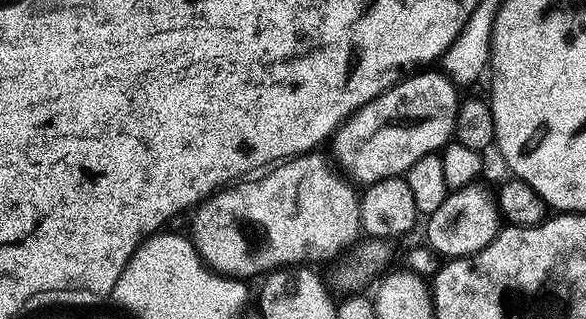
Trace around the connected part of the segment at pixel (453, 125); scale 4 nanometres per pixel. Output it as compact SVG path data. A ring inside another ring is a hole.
M418 70L398 80L397 83L394 84L393 87L387 89L383 95L376 96L371 102L367 102L363 107L361 107L358 112L354 112L353 115L337 129L335 135L332 137L331 145L333 144L333 150L338 156L336 156L338 163L340 164L341 162L357 178L358 181L356 180L356 183L358 185L368 186L374 184L377 180L382 180L383 178L400 176L411 166L415 166L415 162L419 162L419 158L440 153L441 149L454 139L457 130L457 106L459 103L459 95L457 96L457 91L459 91L458 85L455 84L444 71L429 71L433 70Z

